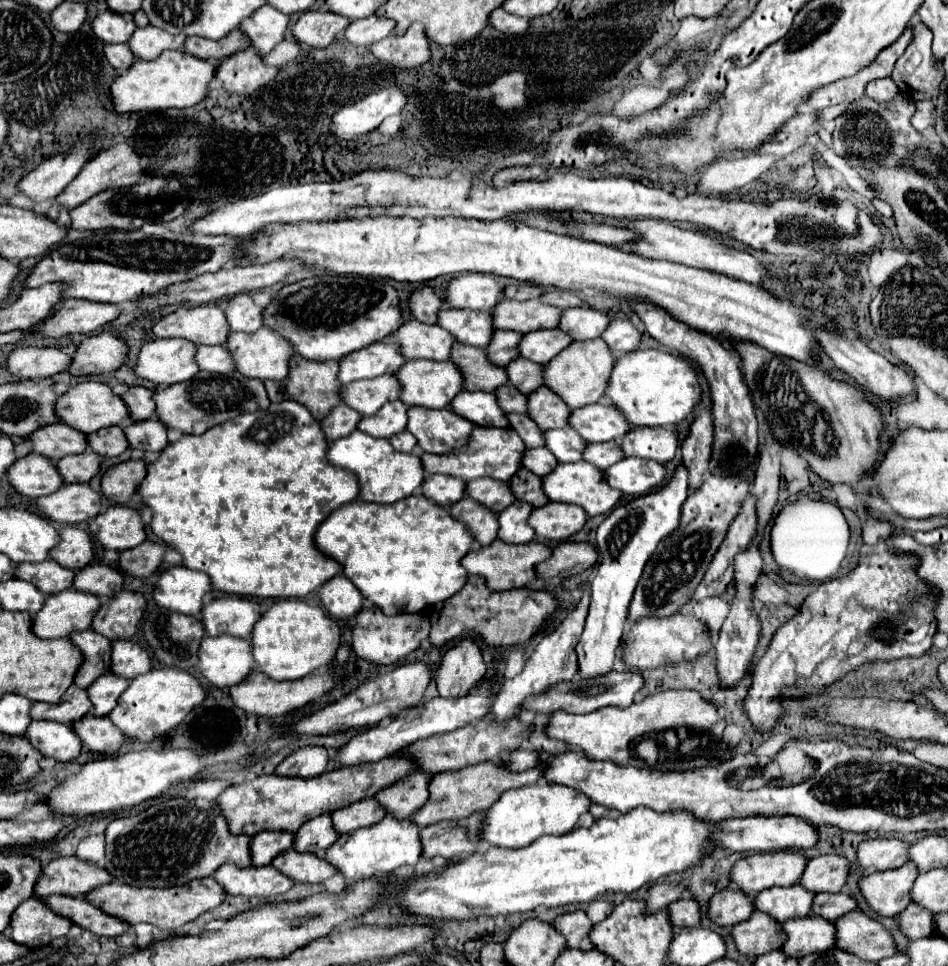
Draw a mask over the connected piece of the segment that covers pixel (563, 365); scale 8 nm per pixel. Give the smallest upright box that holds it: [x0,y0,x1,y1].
[542,338,614,410]

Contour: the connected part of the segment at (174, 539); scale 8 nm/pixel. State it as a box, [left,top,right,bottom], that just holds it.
[138,400,356,598]

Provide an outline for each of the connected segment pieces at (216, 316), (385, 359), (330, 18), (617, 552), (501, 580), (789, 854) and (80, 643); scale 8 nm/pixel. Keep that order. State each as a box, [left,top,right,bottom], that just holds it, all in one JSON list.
[[152,306,228,344],[338,342,406,384],[290,10,350,48],[576,464,688,676],[460,540,550,590],[730,850,806,896],[70,630,110,688]]

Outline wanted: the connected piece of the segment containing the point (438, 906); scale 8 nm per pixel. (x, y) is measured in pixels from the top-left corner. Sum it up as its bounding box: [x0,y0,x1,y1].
[400,806,716,918]

